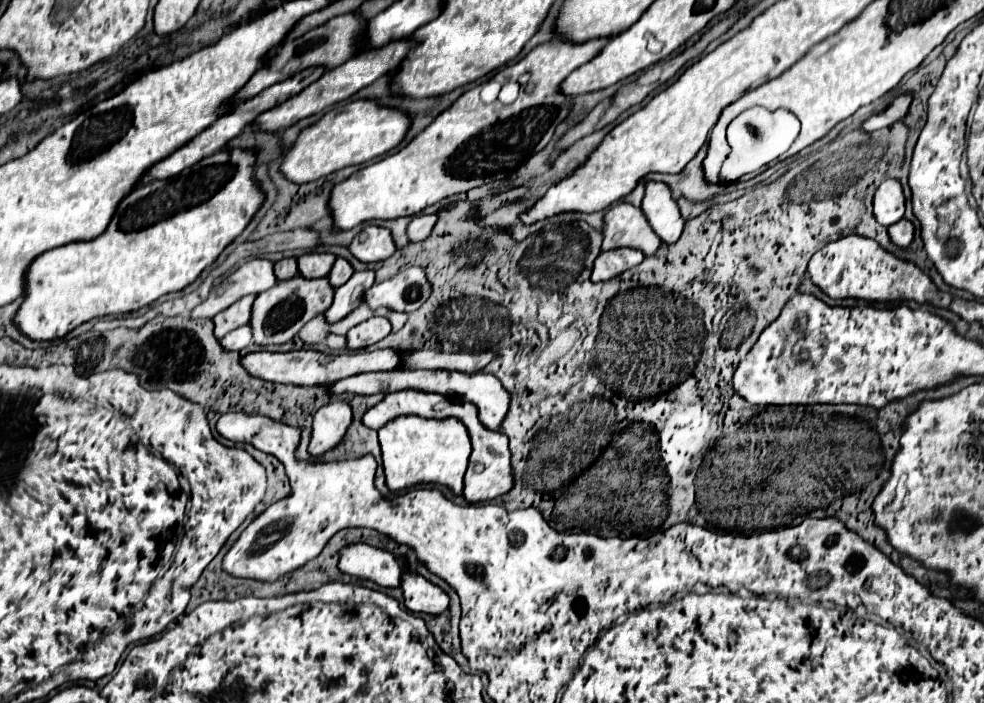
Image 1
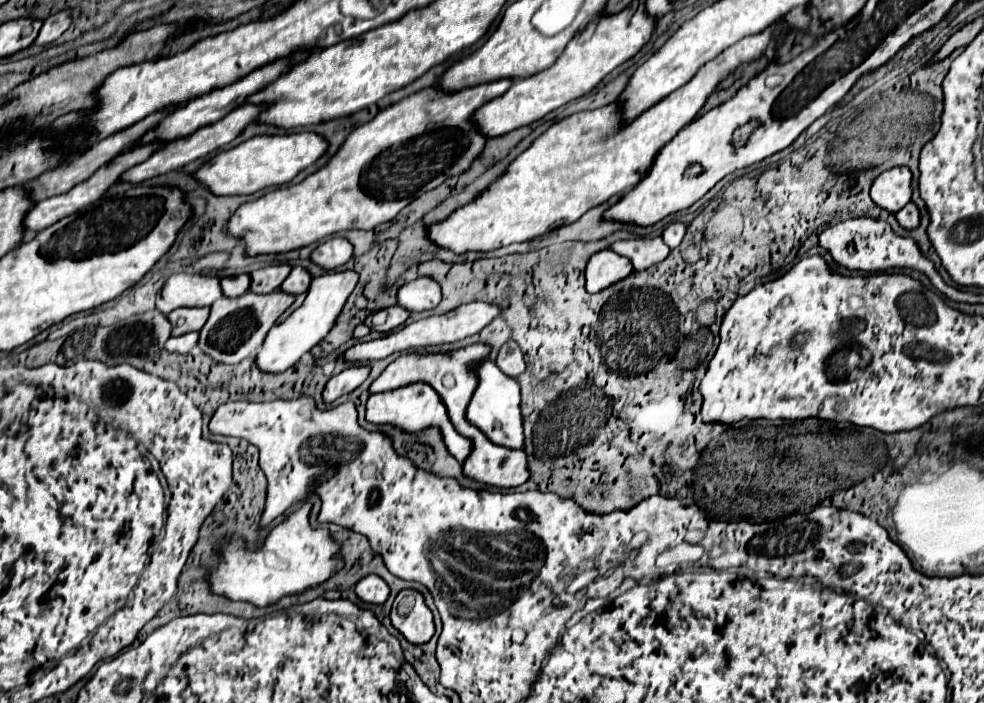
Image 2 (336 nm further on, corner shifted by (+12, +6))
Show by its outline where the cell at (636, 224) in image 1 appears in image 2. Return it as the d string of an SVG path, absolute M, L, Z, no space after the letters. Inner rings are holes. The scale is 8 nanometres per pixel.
M632 238L632 240L618 240L612 244L612 250L620 256L630 258L634 264L634 270L646 270L654 264L660 264L670 248L664 244L664 240L658 238Z

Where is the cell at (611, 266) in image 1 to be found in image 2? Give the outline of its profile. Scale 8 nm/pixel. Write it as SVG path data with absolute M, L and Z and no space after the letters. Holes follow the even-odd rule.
M612 250L596 252L586 266L586 290L602 292L604 288L624 280L632 274L632 262L624 256L614 254Z

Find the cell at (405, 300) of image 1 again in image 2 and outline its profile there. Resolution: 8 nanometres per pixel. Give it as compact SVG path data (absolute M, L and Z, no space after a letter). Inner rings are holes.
M416 278L398 290L398 304L410 312L432 310L440 304L440 284L432 278Z

